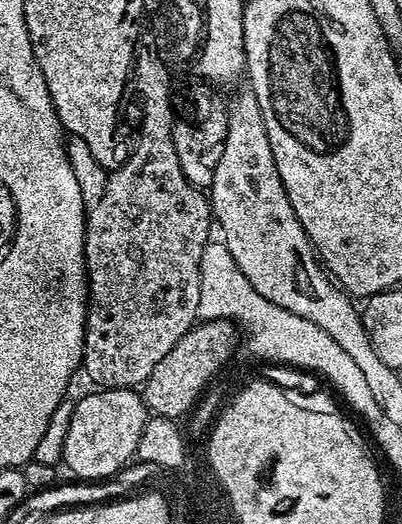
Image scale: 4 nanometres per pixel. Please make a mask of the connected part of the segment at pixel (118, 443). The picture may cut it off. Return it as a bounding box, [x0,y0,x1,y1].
[62,388,151,482]

